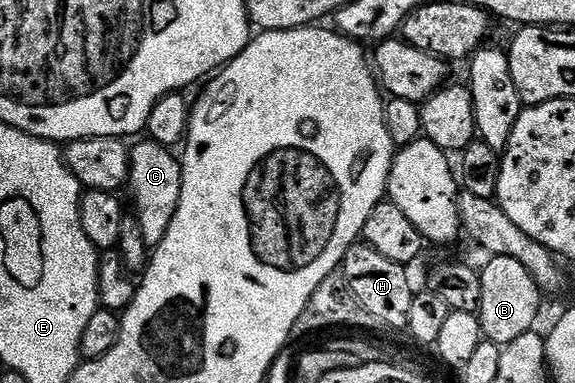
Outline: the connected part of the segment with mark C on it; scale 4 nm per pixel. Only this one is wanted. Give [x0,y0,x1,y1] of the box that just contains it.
[125,139,182,247]

